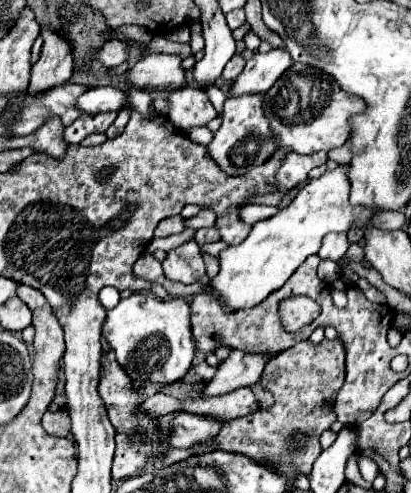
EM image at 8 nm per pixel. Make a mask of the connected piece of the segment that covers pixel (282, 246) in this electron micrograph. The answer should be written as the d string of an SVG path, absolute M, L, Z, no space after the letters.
M347 165L325 171L321 177L309 181L289 207L281 209L269 219L257 221L241 245L227 247L219 253L219 273L207 281L207 293L217 297L223 309L229 313L255 307L269 293L283 287L285 281L309 255L319 251L321 241L327 233L347 233L353 223L365 229L369 217L373 217L375 213L377 211L349 205Z

